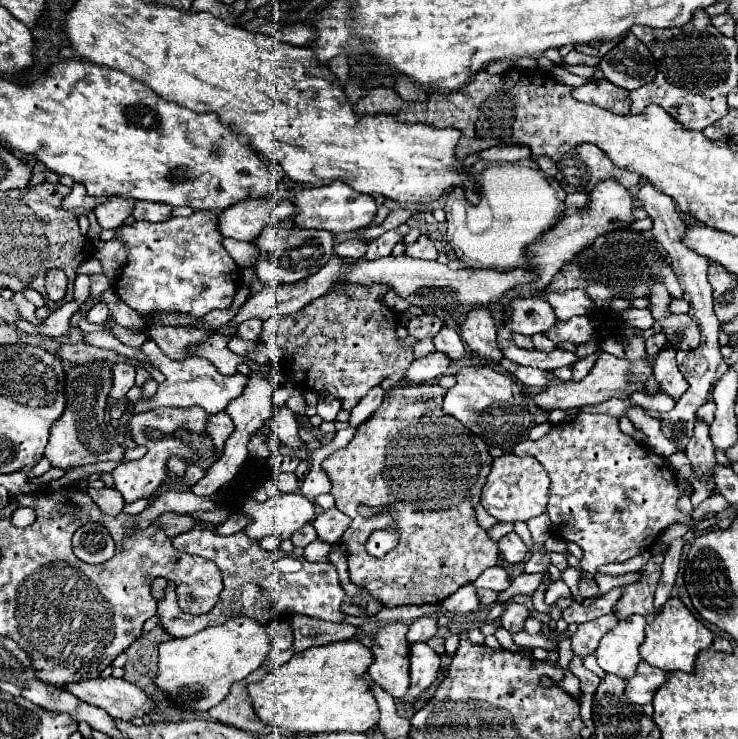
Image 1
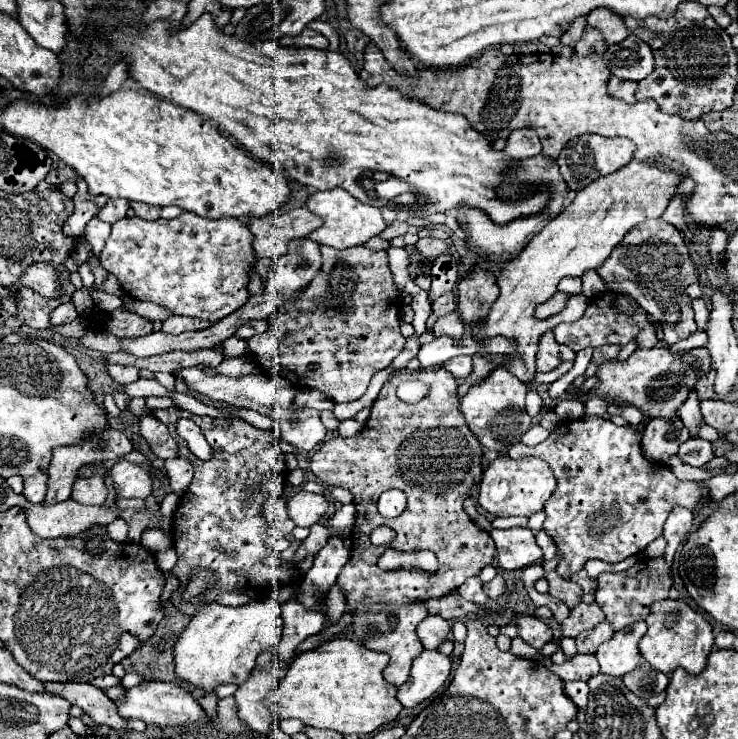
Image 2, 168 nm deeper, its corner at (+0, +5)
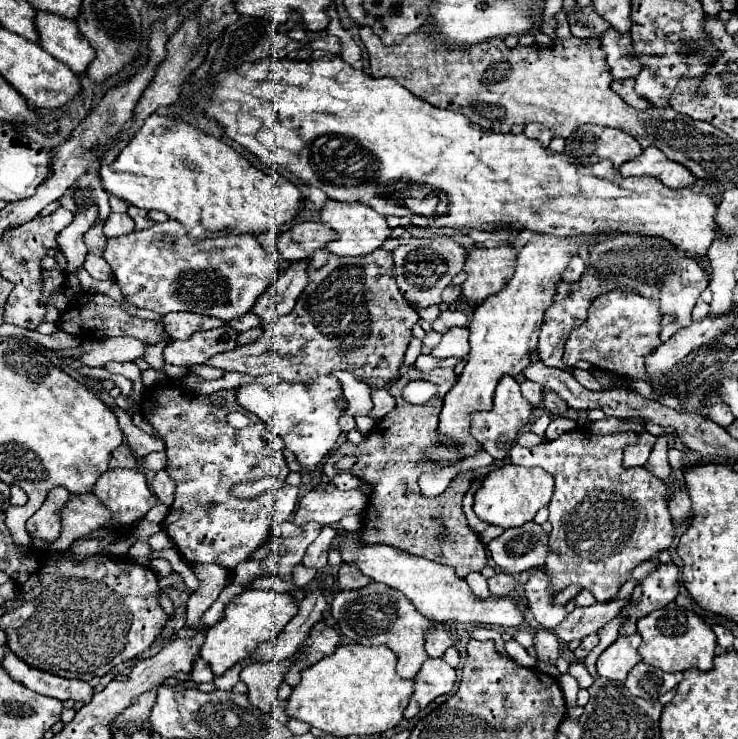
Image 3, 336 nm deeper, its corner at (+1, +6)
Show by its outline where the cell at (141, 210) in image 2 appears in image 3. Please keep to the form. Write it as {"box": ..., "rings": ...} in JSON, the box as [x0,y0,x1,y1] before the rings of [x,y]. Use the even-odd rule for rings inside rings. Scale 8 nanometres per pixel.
{"box":[127,206,155,230],"rings":[[[129,206],[129,208],[127,208],[127,214],[133,218],[137,230],[147,230],[147,228],[151,228],[151,226],[155,224],[153,220],[149,220],[147,210],[141,210],[141,208],[137,208],[137,206]]]}

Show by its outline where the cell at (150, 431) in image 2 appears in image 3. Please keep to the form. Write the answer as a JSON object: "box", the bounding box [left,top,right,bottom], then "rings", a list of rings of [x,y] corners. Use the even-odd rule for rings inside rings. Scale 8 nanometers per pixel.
{"box":[109,408,165,456],"rings":[[[109,408],[115,416],[117,416],[117,422],[119,422],[119,428],[121,432],[125,434],[125,440],[127,440],[127,446],[131,448],[133,454],[137,456],[147,456],[151,452],[159,452],[165,448],[165,442],[159,438],[159,436],[149,436],[145,434],[143,430],[139,430],[135,424],[133,424],[133,418],[129,412],[125,412],[123,408]]]}

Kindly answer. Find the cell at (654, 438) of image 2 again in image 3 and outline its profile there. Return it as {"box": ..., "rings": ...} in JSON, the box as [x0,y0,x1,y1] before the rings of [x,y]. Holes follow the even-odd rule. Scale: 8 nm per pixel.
{"box":[623,432,655,468],"rings":[[[641,432],[641,434],[639,434],[639,440],[637,440],[635,444],[627,444],[627,446],[623,448],[623,454],[625,454],[623,466],[625,466],[625,468],[643,466],[643,464],[647,462],[647,458],[649,458],[649,452],[651,452],[653,444],[655,444],[655,436],[647,434],[647,432]]]}

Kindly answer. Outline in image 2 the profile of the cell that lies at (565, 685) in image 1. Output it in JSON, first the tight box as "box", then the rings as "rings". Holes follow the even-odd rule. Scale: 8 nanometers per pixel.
{"box":[564,681,588,709],"rings":[[[566,681],[564,683],[564,693],[580,707],[586,709],[588,703],[588,685],[584,681]]]}

